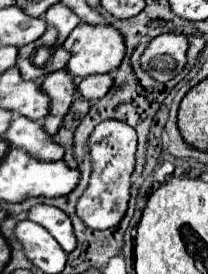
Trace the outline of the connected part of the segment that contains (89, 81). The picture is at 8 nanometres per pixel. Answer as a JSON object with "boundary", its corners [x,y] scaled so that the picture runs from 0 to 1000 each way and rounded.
{"boundary":[[[442,274],[442,281],[404,281],[375,310],[375,347],[423,354],[433,369],[462,369],[481,354],[500,354],[529,318],[538,318],[538,281],[529,274]]]}

